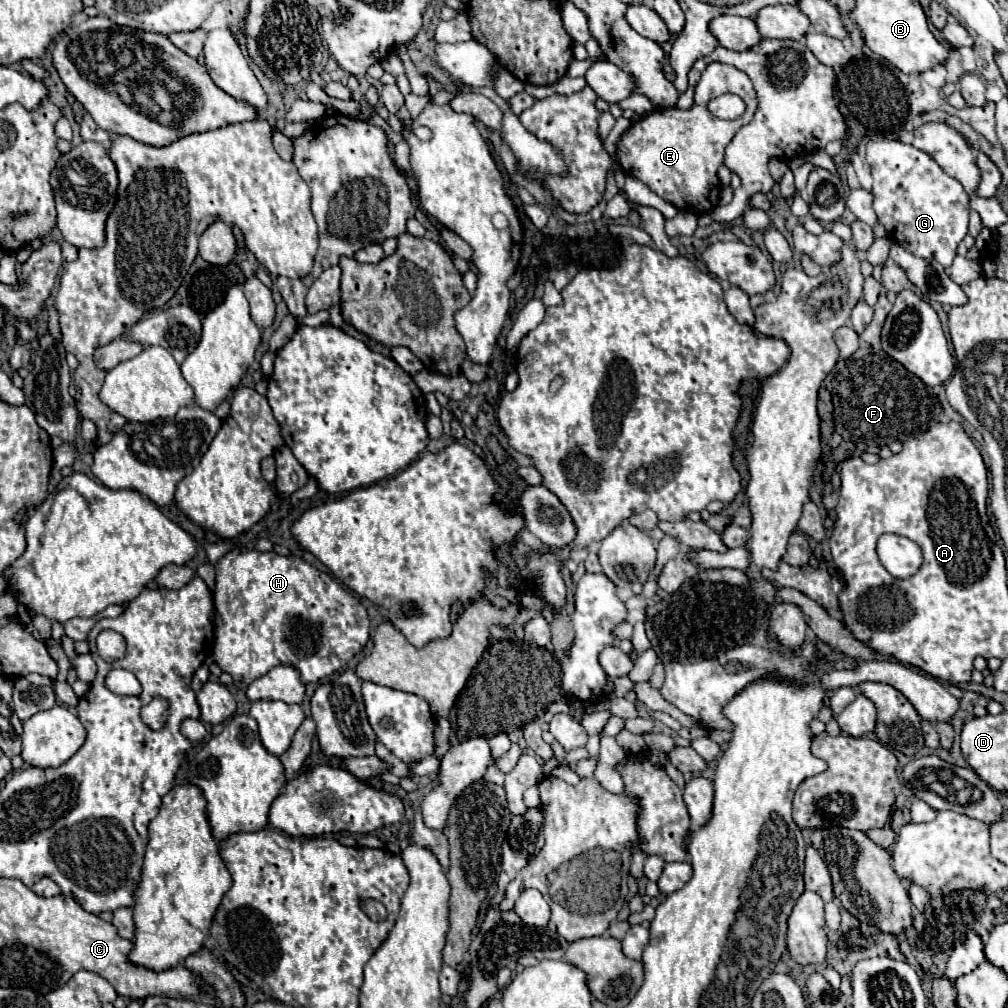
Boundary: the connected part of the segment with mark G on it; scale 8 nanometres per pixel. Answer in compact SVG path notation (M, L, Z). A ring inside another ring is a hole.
M898 139L870 141L866 161L874 177L872 207L892 241L916 257L934 259L944 267L952 265L956 249L968 233L970 197L962 185L946 175L928 153Z

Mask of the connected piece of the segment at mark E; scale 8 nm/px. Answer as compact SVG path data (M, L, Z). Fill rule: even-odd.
M712 63L706 67L696 85L694 101L696 105L688 111L668 107L642 115L624 131L618 143L616 163L626 175L646 183L658 197L672 203L676 209L700 215L712 211L720 201L720 179L716 173L724 161L726 145L744 123L752 121L756 113L756 91L746 73L732 65ZM722 93L736 93L746 101L746 113L740 119L724 121L706 109L708 101L720 97Z

